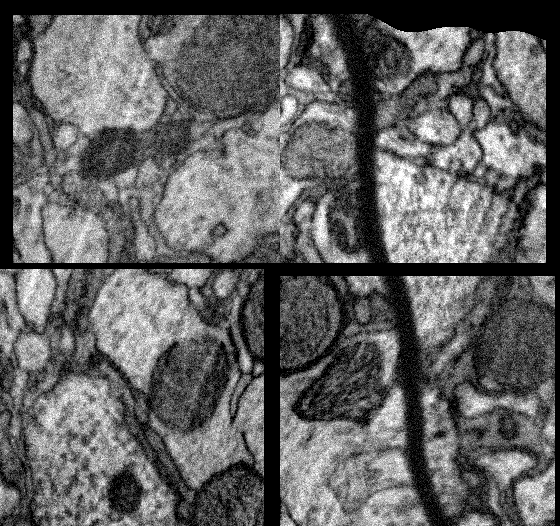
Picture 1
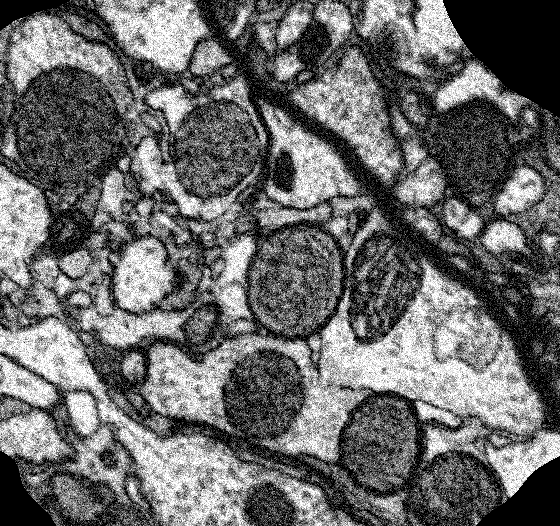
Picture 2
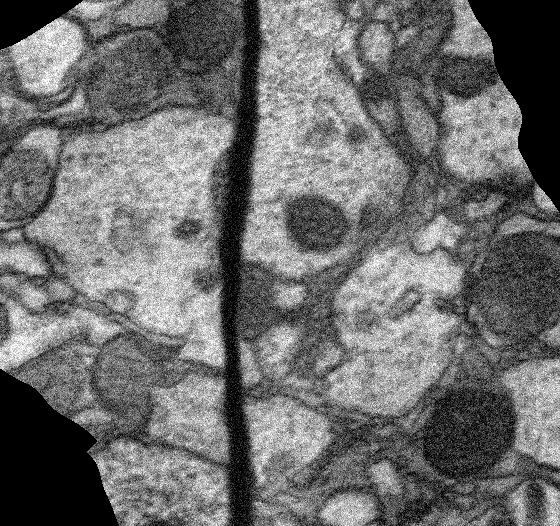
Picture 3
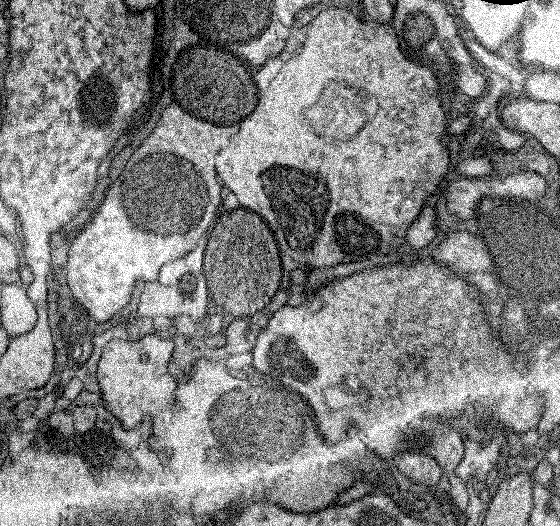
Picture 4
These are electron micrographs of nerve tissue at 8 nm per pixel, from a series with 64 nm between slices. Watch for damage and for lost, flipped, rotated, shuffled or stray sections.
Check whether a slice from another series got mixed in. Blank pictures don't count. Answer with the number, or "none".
none

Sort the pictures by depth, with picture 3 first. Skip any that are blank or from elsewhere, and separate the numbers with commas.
3, 1, 4, 2

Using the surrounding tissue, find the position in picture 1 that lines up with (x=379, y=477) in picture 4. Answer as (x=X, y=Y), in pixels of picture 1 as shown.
(x=389, y=112)

